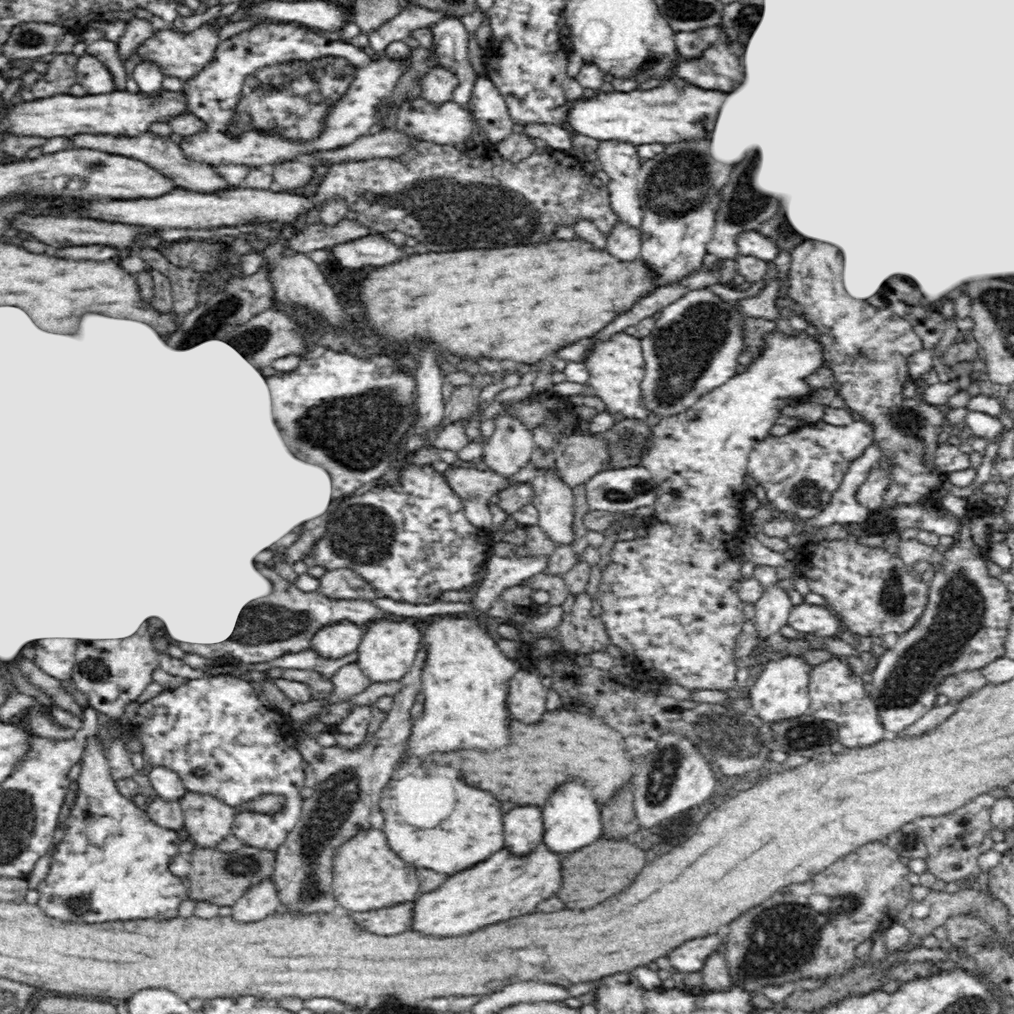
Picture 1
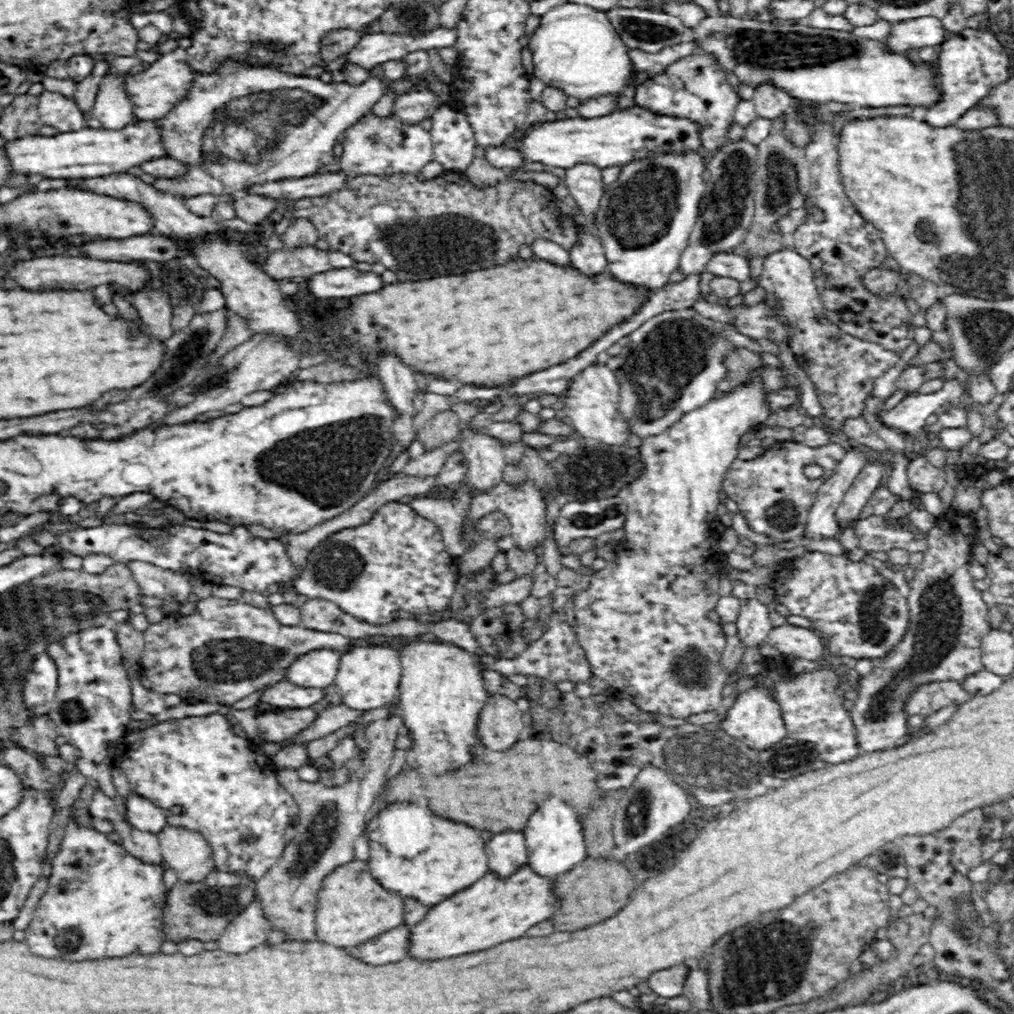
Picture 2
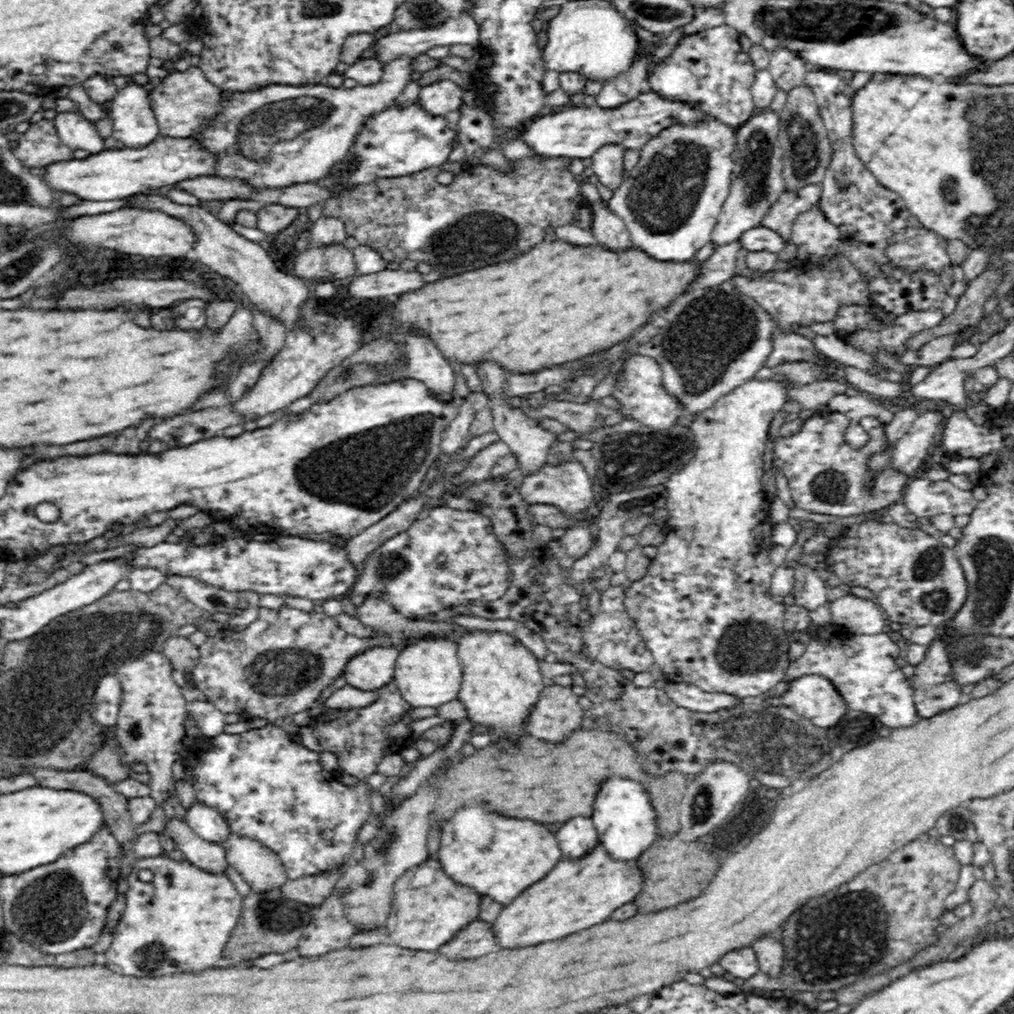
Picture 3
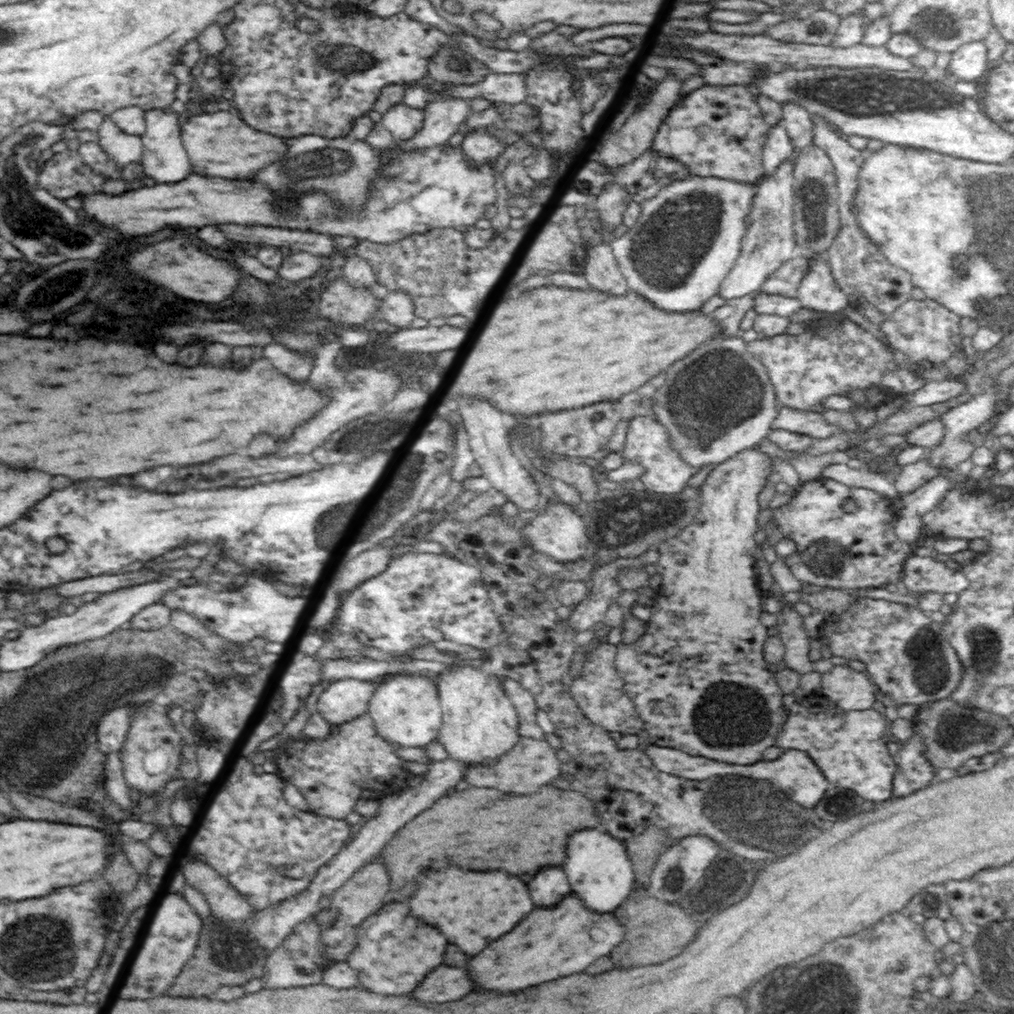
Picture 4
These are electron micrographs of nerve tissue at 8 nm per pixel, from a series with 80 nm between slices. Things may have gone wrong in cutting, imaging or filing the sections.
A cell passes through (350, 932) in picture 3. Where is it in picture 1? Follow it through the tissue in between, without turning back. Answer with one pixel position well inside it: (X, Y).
(261, 900)

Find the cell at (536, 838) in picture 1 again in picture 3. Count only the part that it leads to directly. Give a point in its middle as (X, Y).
(576, 836)

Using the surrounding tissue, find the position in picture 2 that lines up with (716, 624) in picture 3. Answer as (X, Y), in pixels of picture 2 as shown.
(662, 644)

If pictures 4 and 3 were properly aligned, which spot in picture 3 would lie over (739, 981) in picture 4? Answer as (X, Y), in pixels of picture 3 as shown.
(772, 913)

